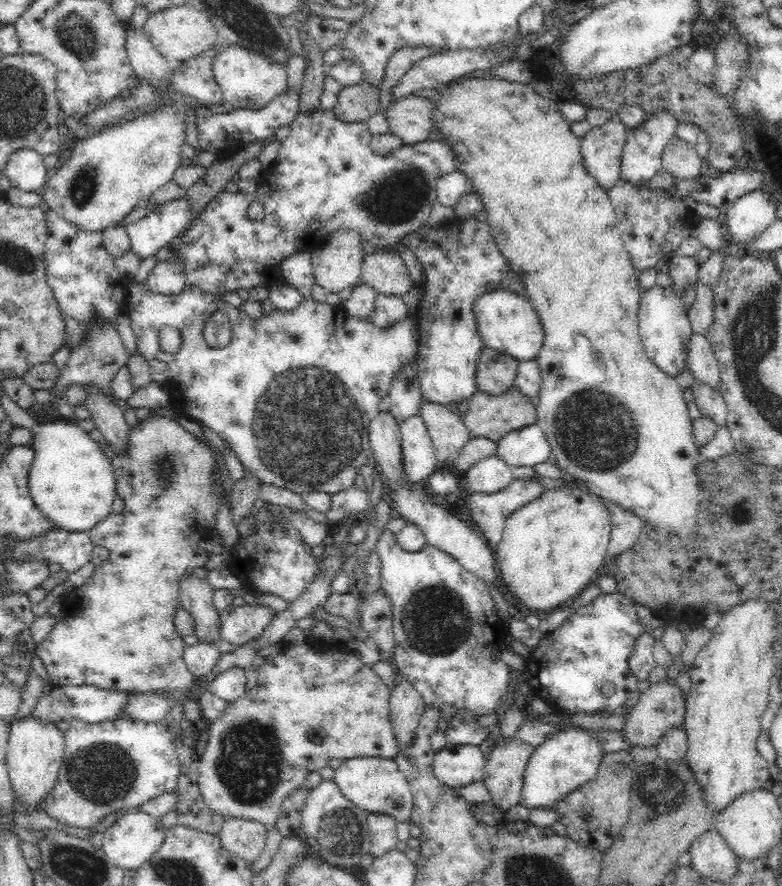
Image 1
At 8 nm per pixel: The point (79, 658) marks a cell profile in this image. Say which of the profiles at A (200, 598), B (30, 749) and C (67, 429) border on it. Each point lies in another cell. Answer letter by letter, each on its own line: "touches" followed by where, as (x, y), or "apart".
A: touches (179, 592)
B: apart
C: touches (114, 477)

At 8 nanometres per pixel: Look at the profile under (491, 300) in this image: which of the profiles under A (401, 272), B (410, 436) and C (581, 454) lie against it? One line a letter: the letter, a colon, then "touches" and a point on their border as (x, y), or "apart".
A: apart
B: apart
C: touches (540, 320)

